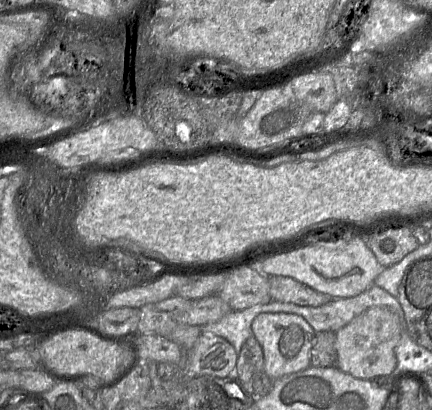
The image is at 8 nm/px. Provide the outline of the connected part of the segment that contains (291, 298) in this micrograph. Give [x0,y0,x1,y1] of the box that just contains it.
[269,276,333,307]

